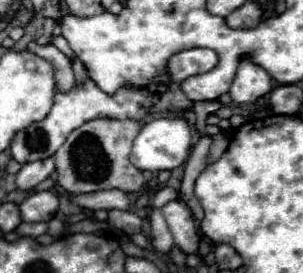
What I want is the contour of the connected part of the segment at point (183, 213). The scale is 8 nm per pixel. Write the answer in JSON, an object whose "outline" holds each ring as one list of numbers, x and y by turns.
{"outline":[[174,199,162,207,162,215,168,223,168,229,174,235,176,245,184,253,198,251,198,227,196,227,196,221,192,219,190,209,182,201]]}

